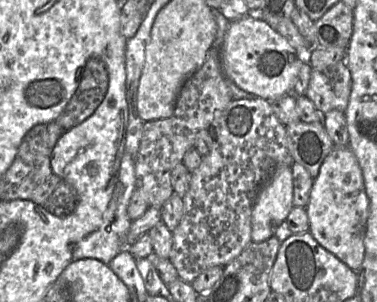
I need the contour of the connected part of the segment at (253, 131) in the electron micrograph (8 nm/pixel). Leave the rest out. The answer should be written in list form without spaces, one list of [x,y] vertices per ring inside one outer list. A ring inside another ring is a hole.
[[[266,99],[232,100],[216,114],[208,131],[211,138],[209,153],[202,156],[201,164],[191,172],[189,189],[182,197],[184,213],[179,225],[172,231],[173,246],[169,260],[179,278],[187,283],[192,283],[200,273],[211,267],[226,266],[252,241],[251,215],[258,191],[279,165],[291,166],[294,162],[288,148],[286,126]]]

